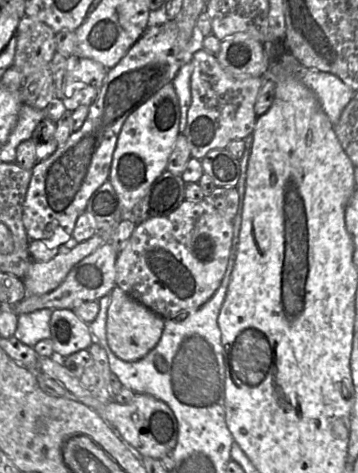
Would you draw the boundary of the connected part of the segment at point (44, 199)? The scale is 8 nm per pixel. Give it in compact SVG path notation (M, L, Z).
M166 20L160 25L148 26L123 58L108 69L102 87L89 106L87 118L81 128L72 132L64 144L58 145L50 157L37 161L31 170L32 175L23 209L23 224L30 240L40 240L45 244L62 244L70 240L77 219L86 211L89 199L109 179L113 153L125 120L163 86L171 83L181 66L191 61L191 58L192 55L178 47L178 28L175 20Z

